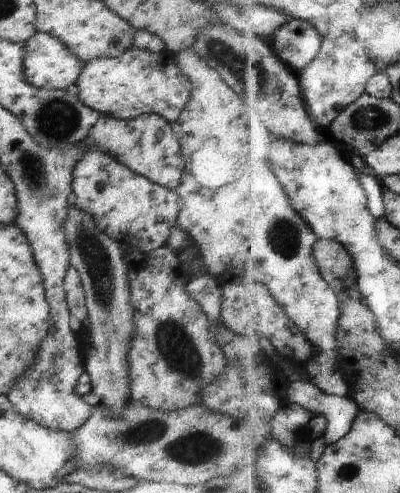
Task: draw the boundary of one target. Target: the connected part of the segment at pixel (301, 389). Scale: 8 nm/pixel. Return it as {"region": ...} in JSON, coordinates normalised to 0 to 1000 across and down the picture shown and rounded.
{"region":[[[738,771],[735,775],[710,775],[715,815],[725,819],[753,822],[763,830],[773,830],[785,844],[805,840],[818,846],[820,866],[810,886],[820,899],[843,899],[868,884],[868,878],[883,868],[883,858],[905,830],[888,813],[888,809],[870,809],[868,805],[850,805],[848,801],[830,801],[805,793],[790,785],[775,771],[753,773]]]}

